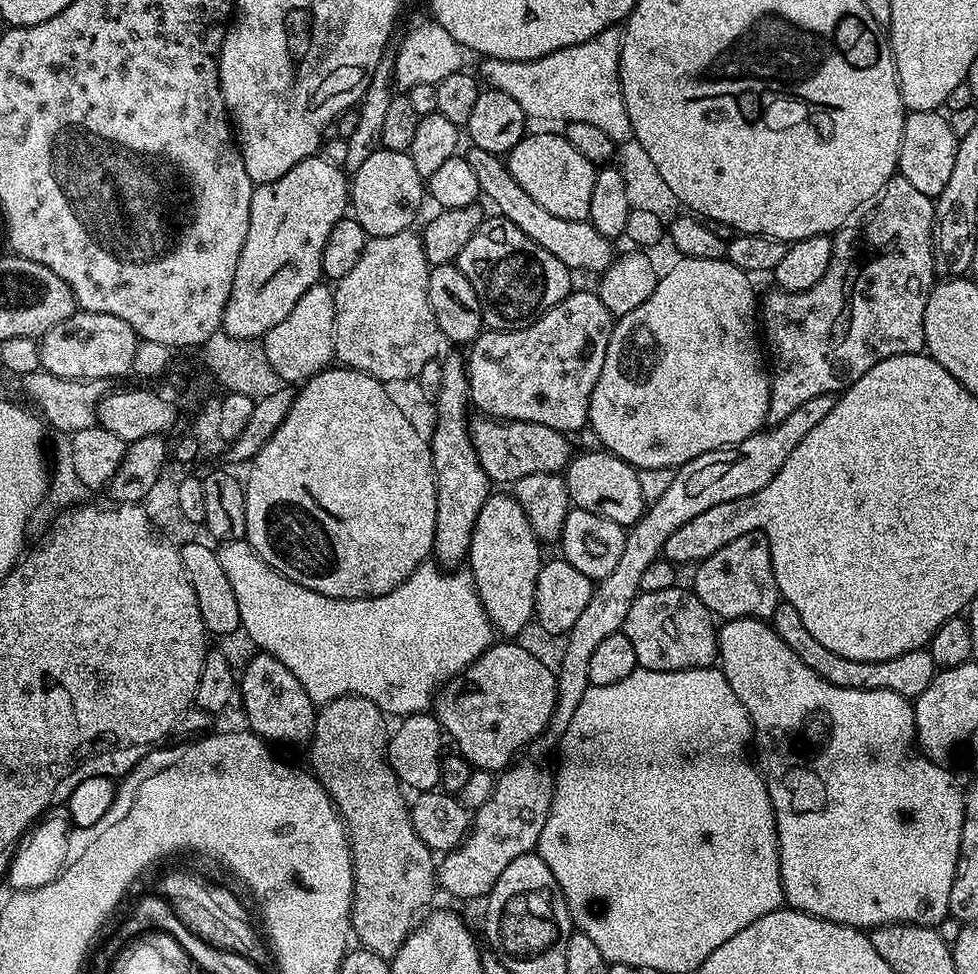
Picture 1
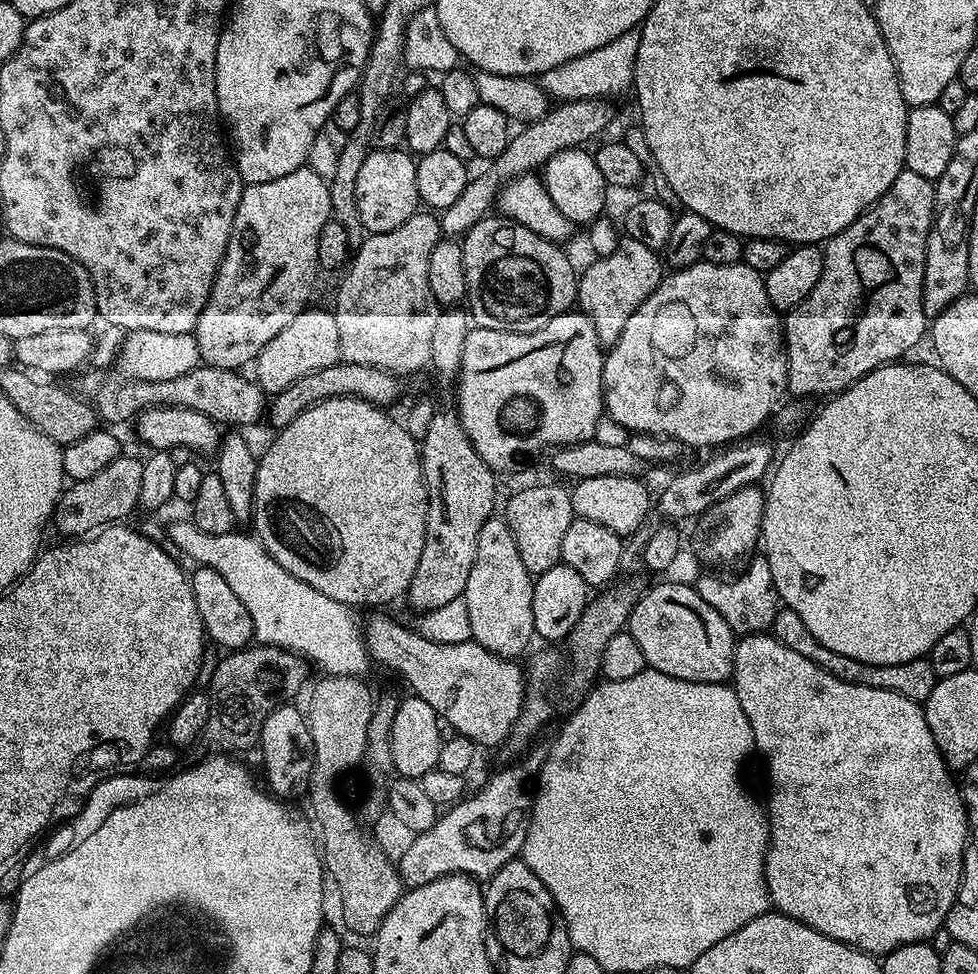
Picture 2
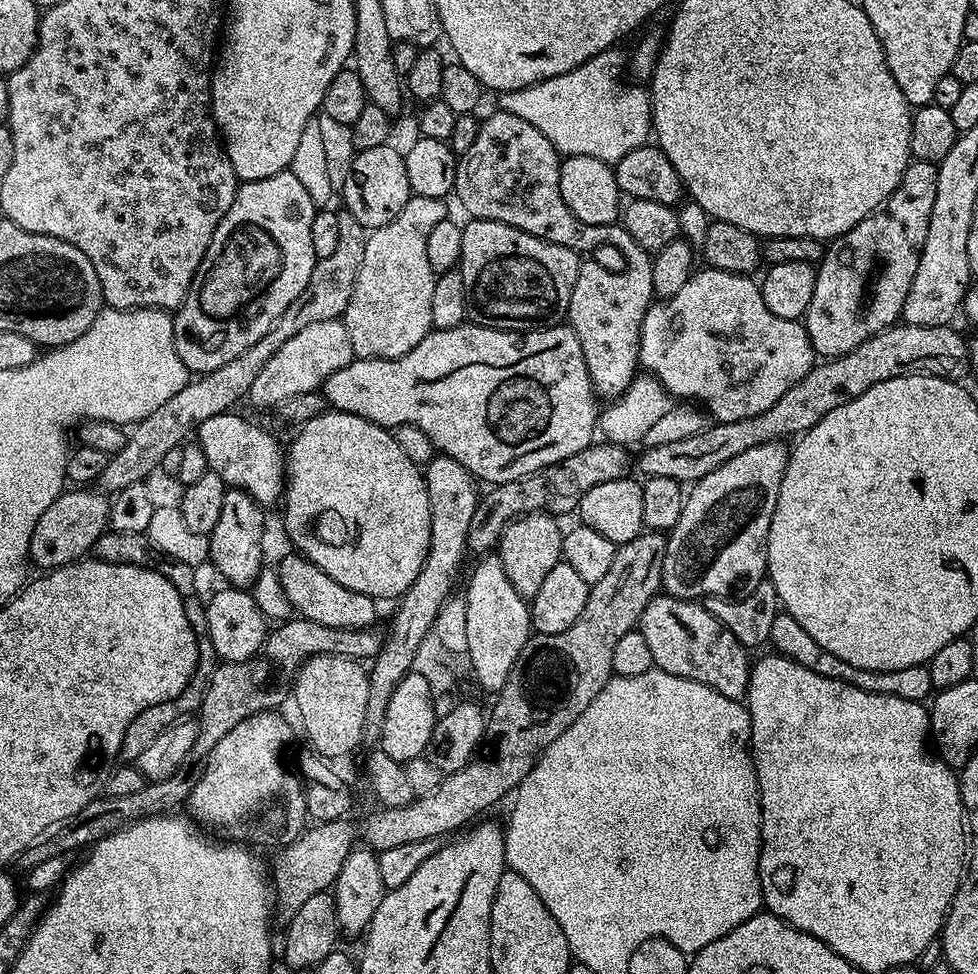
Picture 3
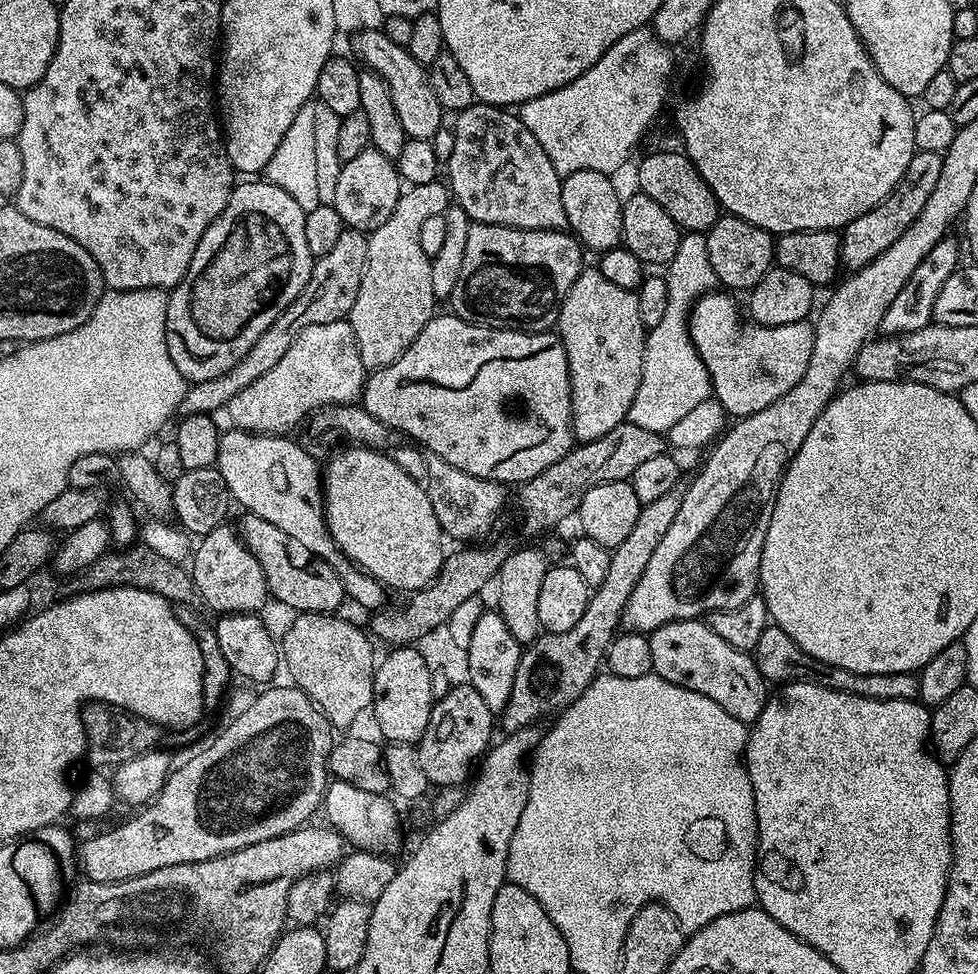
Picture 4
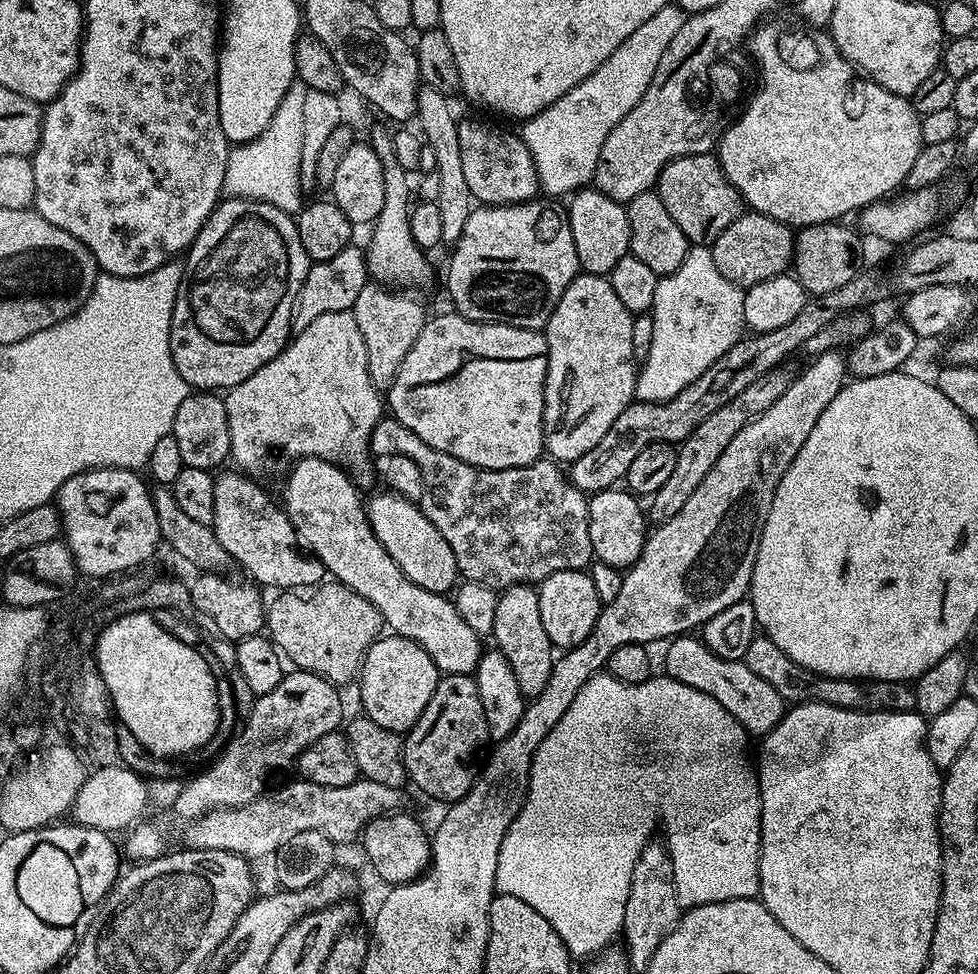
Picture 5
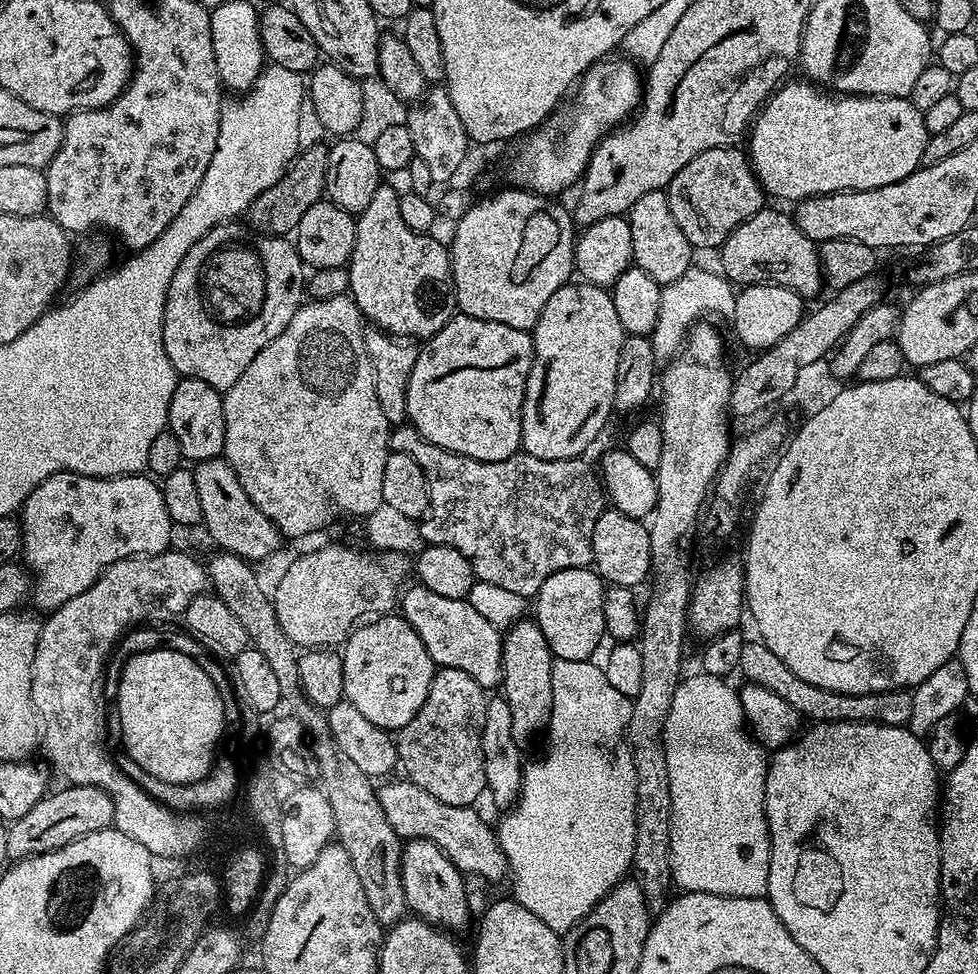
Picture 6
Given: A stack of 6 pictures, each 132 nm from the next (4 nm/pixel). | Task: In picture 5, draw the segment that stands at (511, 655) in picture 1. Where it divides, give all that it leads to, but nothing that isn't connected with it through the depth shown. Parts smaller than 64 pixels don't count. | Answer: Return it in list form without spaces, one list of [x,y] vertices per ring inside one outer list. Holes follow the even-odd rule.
[[[240,470],[221,471],[214,479],[214,522],[211,524],[222,550],[245,568],[247,575],[265,589],[312,588],[325,579],[324,563],[298,543],[296,531],[283,507]]]

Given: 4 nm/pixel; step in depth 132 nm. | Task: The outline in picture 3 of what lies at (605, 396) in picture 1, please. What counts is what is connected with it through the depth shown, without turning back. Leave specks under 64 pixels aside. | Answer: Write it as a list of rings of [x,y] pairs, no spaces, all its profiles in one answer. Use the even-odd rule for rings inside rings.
[[[705,267],[703,271],[693,271],[688,277],[686,286],[682,286],[682,290],[678,290],[678,294],[674,294],[666,301],[653,303],[652,307],[648,309],[640,331],[639,367],[659,380],[670,397],[681,396],[679,398],[681,401],[695,402],[713,421],[725,424],[726,422],[738,422],[742,418],[754,418],[754,414],[762,414],[762,410],[770,410],[770,406],[774,406],[774,402],[778,402],[778,398],[782,398],[782,394],[786,394],[786,390],[790,390],[790,386],[802,382],[802,378],[806,378],[808,371],[814,367],[814,353],[812,344],[808,341],[808,331],[800,320],[787,320],[778,318],[778,314],[770,314],[760,293],[759,283],[755,279],[752,281],[751,275],[742,272],[723,272],[709,267]]]

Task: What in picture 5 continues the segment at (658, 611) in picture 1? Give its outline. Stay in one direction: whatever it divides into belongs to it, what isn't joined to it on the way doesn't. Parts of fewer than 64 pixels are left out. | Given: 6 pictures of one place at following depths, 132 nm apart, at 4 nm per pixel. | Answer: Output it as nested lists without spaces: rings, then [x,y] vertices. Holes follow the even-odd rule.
[[[696,634],[675,637],[668,646],[664,652],[663,671],[666,675],[686,686],[694,686],[694,690],[702,690],[702,694],[710,694],[710,698],[722,702],[722,706],[734,714],[745,732],[762,738],[774,730],[778,722],[782,722],[786,711],[786,701],[782,694],[778,694],[770,682],[758,678],[758,674],[754,674],[754,670],[750,670],[750,666],[746,666],[743,660],[718,658],[718,654],[708,649],[703,639]]]

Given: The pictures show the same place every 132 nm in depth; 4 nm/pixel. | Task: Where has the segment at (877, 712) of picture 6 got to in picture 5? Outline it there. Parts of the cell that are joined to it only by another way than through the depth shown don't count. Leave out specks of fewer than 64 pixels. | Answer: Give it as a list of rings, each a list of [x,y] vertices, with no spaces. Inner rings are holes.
[[[763,634],[756,635],[750,642],[743,661],[746,666],[750,666],[750,670],[754,670],[754,674],[758,674],[758,678],[770,682],[770,686],[774,686],[774,690],[778,690],[778,694],[782,694],[782,698],[792,704],[805,704],[809,700],[810,702],[826,702],[826,706],[838,706],[842,710],[858,710],[859,712],[916,711],[916,689],[911,683],[902,680],[890,682],[889,680],[851,680],[850,678],[823,676],[806,670],[806,666],[798,666],[794,658],[789,658],[782,650],[778,650],[778,646],[774,646],[774,642],[770,642],[770,638]]]

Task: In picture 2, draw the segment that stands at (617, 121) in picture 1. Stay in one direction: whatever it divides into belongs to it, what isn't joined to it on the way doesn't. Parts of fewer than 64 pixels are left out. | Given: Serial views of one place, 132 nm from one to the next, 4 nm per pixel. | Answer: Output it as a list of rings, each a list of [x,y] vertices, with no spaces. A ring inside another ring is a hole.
[[[631,28],[625,34],[614,38],[613,42],[606,42],[606,46],[598,46],[598,50],[590,50],[590,54],[582,54],[578,58],[570,58],[570,62],[562,62],[562,66],[554,66],[554,70],[539,77],[538,83],[535,79],[526,76],[507,76],[477,71],[474,75],[474,82],[478,86],[478,98],[481,104],[494,106],[494,110],[502,110],[502,114],[506,114],[509,121],[520,120],[521,125],[529,124],[546,115],[550,107],[548,96],[553,96],[553,101],[556,102],[603,101],[605,98],[612,98],[608,96],[631,89],[640,42],[639,28]],[[536,84],[541,84],[545,93],[540,92]]]

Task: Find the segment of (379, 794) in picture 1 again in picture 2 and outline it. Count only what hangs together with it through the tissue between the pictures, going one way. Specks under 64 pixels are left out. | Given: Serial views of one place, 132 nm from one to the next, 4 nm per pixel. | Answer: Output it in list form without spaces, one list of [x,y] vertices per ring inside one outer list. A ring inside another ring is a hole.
[[[325,675],[324,680],[316,684],[312,697],[308,700],[306,715],[310,734],[312,735],[312,774],[310,783],[306,789],[306,797],[312,803],[311,815],[316,815],[315,823],[318,825],[318,843],[322,849],[322,859],[327,875],[336,883],[340,891],[340,908],[344,911],[344,924],[352,932],[360,936],[371,937],[386,918],[389,910],[398,903],[402,895],[402,883],[400,870],[395,863],[388,861],[388,856],[370,840],[361,830],[356,822],[356,816],[352,813],[350,805],[344,801],[340,793],[340,779],[344,772],[359,765],[364,759],[364,751],[368,748],[368,727],[374,707],[374,695],[363,683],[363,679],[355,676],[330,676]]]

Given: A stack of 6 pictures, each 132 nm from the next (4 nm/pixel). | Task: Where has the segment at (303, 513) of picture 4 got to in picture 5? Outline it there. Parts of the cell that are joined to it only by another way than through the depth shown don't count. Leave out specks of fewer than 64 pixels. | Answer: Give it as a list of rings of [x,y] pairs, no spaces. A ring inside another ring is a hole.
[[[313,456],[303,457],[295,461],[291,467],[292,473],[284,484],[282,507],[294,526],[297,541],[317,560],[324,563],[325,573],[335,583],[345,584],[350,590],[354,590],[354,594],[362,594],[362,598],[366,598],[366,602],[370,602],[370,606],[378,610],[385,625],[395,635],[410,638],[415,644],[422,646],[422,650],[430,654],[434,666],[440,673],[450,676],[472,676],[480,661],[482,637],[474,634],[468,623],[462,622],[455,603],[447,595],[422,590],[422,586],[410,582],[406,574],[398,570],[398,562],[394,562],[394,558],[386,554],[386,546],[378,542],[378,538],[368,525],[365,501],[360,501],[360,496],[356,493],[357,485],[351,475],[340,465]]]

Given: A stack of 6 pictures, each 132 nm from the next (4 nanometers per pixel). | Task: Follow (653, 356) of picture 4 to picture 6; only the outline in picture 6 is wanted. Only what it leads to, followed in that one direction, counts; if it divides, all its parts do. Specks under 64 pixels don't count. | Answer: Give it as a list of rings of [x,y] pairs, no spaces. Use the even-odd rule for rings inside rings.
[[[699,266],[688,268],[686,274],[682,274],[676,282],[665,285],[661,289],[658,320],[650,337],[657,361],[666,362],[672,359],[683,347],[693,325],[709,318],[729,319],[734,312],[735,293],[731,281],[725,279],[721,273],[714,270],[710,272]]]

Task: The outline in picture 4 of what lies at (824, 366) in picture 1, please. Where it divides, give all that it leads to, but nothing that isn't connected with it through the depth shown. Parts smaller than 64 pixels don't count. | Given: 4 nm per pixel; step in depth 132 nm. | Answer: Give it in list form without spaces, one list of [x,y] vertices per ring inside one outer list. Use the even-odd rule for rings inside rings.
[[[916,152],[910,158],[910,166],[906,166],[906,174],[902,183],[878,206],[874,206],[866,214],[854,218],[842,229],[840,254],[845,269],[855,270],[866,266],[874,258],[881,256],[888,247],[909,228],[922,214],[922,206],[926,206],[926,198],[930,198],[930,190],[938,183],[938,174],[942,174],[943,155],[939,152]]]

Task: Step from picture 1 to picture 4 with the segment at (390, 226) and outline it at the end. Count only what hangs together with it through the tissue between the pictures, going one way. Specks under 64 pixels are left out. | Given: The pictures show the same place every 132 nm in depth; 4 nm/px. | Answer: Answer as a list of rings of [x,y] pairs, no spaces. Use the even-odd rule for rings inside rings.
[[[370,146],[362,150],[358,158],[350,158],[341,163],[333,205],[347,227],[371,234],[378,230],[378,226],[382,226],[382,222],[386,222],[386,218],[390,218],[390,214],[394,214],[394,206],[401,191],[402,181],[395,163],[386,158],[386,154]]]

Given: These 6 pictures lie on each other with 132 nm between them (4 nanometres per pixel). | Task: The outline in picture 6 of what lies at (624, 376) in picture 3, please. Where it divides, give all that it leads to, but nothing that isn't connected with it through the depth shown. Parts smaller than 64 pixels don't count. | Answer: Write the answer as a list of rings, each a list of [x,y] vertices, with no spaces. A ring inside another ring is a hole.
[[[569,282],[563,284],[538,318],[536,327],[531,329],[534,342],[534,362],[526,378],[526,390],[522,402],[522,438],[523,451],[534,458],[543,460],[575,460],[585,455],[584,451],[600,436],[600,431],[614,416],[616,403],[616,379],[618,362],[622,354],[626,335],[622,322],[614,310],[612,294],[608,288],[599,288],[597,284],[587,282]]]

